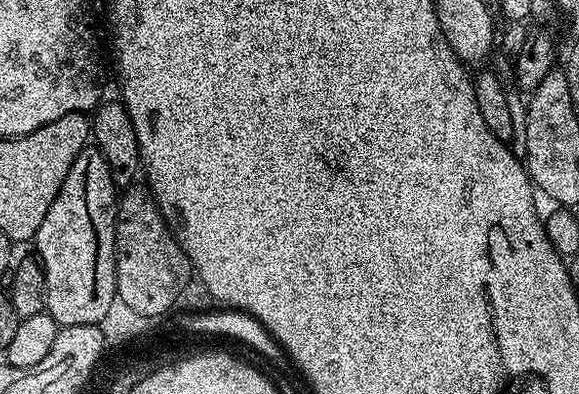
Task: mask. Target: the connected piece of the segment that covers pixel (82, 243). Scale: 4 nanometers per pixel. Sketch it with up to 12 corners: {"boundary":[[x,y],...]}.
{"boundary":[[78,152],[34,253],[56,325],[103,323],[117,301],[118,188]]}

